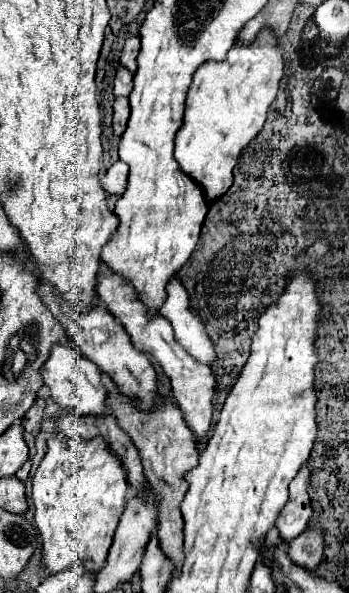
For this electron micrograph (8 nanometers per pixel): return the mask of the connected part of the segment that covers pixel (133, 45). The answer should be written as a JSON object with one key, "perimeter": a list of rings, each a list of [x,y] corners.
{"perimeter":[[[129,37],[125,47],[123,47],[123,53],[121,53],[121,65],[125,65],[131,73],[137,71],[137,55],[139,55],[139,37]]]}

